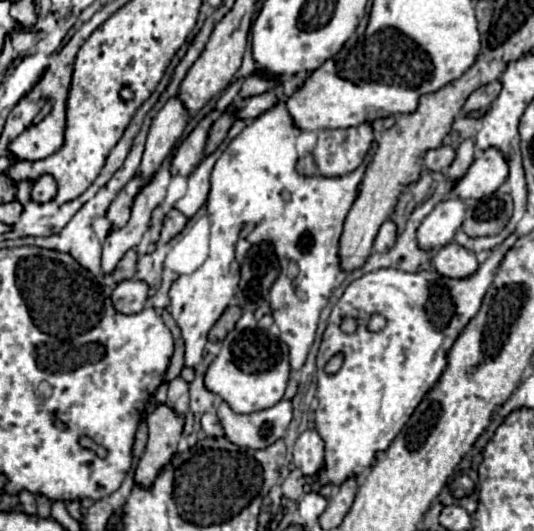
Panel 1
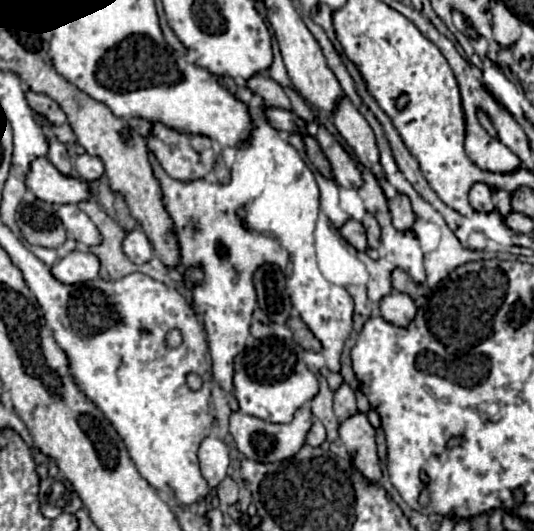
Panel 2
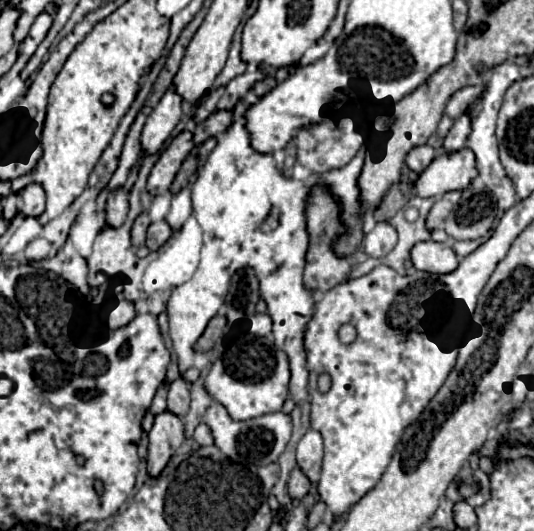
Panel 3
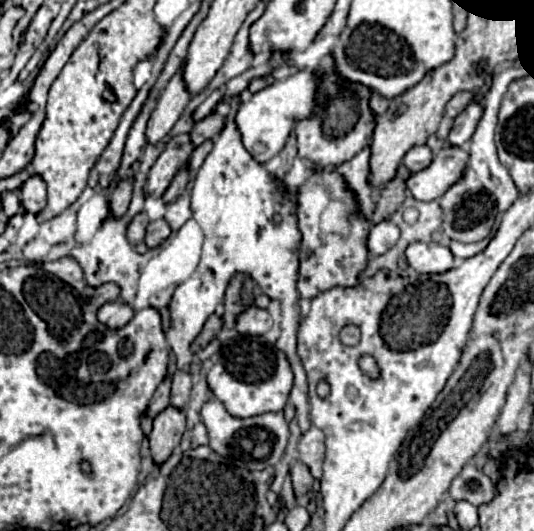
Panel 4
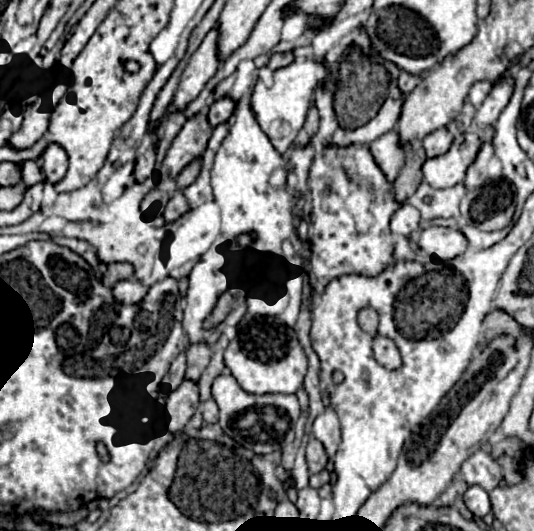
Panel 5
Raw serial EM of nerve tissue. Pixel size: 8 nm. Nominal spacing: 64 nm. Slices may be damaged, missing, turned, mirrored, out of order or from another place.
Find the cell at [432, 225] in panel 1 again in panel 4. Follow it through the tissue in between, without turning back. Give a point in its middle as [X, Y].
[449, 200]

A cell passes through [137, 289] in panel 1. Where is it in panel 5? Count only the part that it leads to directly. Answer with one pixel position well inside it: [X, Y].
[129, 292]

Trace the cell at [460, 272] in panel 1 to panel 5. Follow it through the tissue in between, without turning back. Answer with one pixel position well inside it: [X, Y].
[441, 243]

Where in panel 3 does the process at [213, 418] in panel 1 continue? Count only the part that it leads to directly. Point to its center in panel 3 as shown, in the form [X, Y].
[203, 434]

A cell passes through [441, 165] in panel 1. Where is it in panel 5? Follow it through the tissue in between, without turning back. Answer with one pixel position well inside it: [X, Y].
[440, 141]

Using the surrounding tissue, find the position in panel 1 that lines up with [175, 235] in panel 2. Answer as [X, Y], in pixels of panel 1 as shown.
[351, 226]

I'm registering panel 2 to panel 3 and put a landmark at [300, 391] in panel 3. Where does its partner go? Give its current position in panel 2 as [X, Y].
[220, 394]

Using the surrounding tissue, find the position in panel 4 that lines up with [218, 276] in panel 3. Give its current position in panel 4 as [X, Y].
[218, 276]

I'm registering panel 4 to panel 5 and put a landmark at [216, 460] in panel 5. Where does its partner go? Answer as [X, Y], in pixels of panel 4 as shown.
[205, 482]

